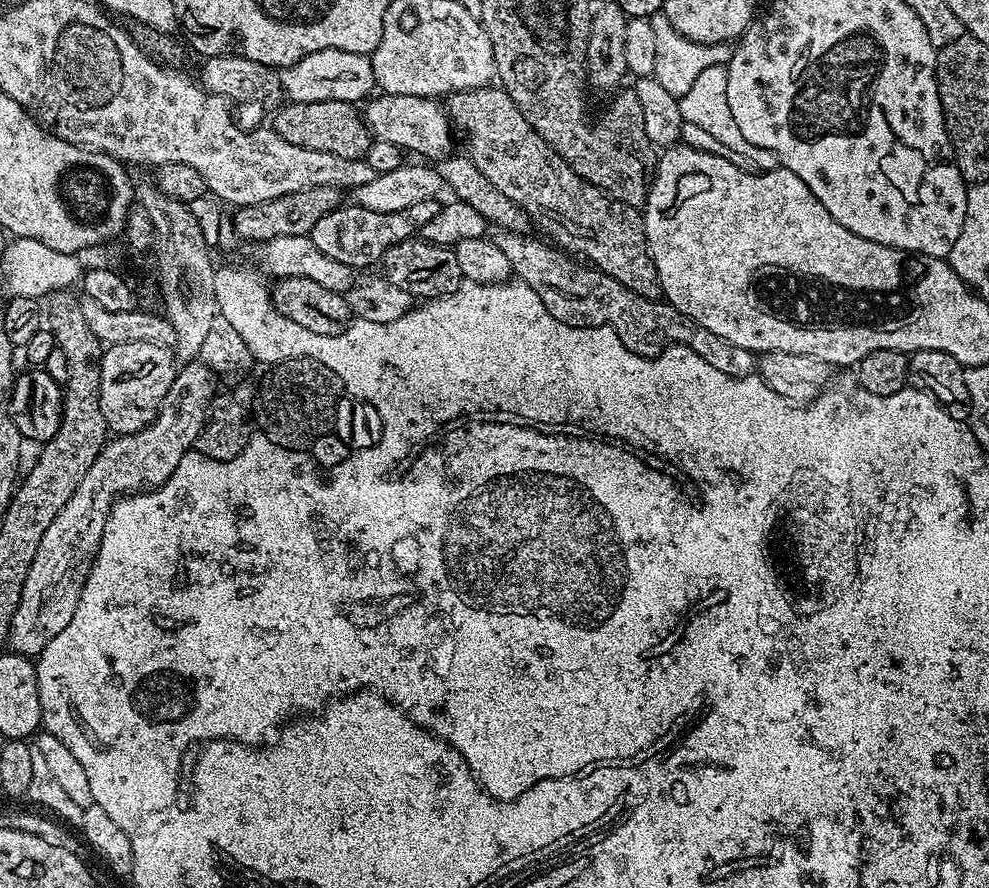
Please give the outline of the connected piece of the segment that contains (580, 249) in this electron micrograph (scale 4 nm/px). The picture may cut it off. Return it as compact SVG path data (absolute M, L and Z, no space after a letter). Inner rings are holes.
M485 86L483 88L469 88L467 92L453 92L447 97L446 111L449 119L453 122L455 129L460 133L468 132L468 148L466 154L474 162L474 166L478 166L478 170L482 170L482 174L486 174L486 178L490 181L490 186L494 186L494 190L502 190L502 194L506 194L506 198L510 198L517 206L524 211L533 225L536 224L545 232L543 235L547 237L553 245L562 249L565 253L573 254L577 252L591 267L599 268L610 278L614 278L618 282L622 282L622 286L626 286L630 290L634 290L634 294L642 294L642 298L647 300L659 300L662 293L660 291L660 282L658 280L658 270L654 268L654 262L648 253L648 243L646 243L646 234L644 233L644 218L639 208L632 208L628 204L623 204L615 200L613 196L608 196L598 186L594 186L590 182L586 182L578 174L574 174L572 167L552 149L547 142L536 133L530 126L530 122L526 122L524 115L518 110L518 106L510 98L510 94L499 86Z

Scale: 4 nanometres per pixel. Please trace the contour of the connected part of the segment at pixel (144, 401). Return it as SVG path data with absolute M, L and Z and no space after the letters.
M163 344L107 345L100 357L100 405L109 433L125 436L146 427L158 414L162 398L166 398L166 390L170 390L177 371L173 353Z

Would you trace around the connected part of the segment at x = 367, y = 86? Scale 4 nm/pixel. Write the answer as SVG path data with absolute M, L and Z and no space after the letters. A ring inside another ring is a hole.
M318 50L306 54L298 62L279 73L283 95L289 101L326 102L327 100L359 101L359 88L369 95L375 87L373 66L368 56L359 56L346 50Z

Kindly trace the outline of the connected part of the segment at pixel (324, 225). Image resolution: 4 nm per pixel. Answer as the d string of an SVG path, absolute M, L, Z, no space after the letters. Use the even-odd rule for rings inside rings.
M355 202L349 203L349 208L337 206L332 212L322 214L318 222L314 222L311 230L312 241L322 254L334 258L354 270L360 270L367 264L383 261L386 250L398 242L409 239L408 232L417 223L417 209L408 208L404 212L379 212L359 208ZM416 220L416 221L415 221Z

